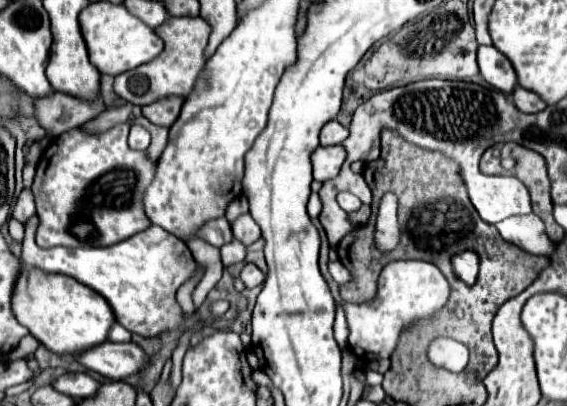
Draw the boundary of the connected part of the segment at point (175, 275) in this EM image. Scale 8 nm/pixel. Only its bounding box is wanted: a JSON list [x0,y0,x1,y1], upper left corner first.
[22,218,196,336]

